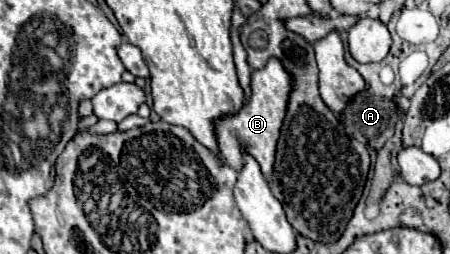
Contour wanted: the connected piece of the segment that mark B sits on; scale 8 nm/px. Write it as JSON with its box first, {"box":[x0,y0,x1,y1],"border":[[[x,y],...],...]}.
{"box":[217,59,291,179],"border":[[[269,59],[269,63],[261,71],[251,73],[251,89],[253,89],[251,103],[245,103],[235,117],[219,119],[217,141],[219,141],[221,155],[225,157],[227,165],[231,165],[235,171],[243,169],[243,147],[245,147],[245,151],[253,155],[255,161],[261,165],[261,173],[265,175],[265,179],[271,179],[273,163],[275,163],[275,145],[279,139],[279,129],[285,117],[285,109],[287,109],[291,79],[277,59]]]}

